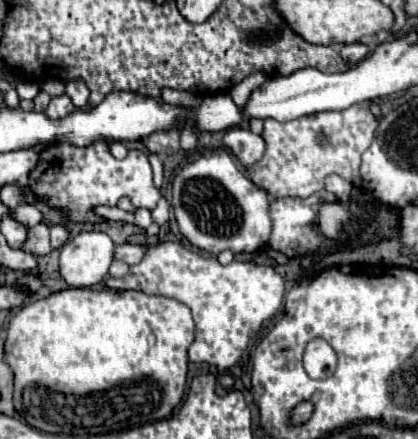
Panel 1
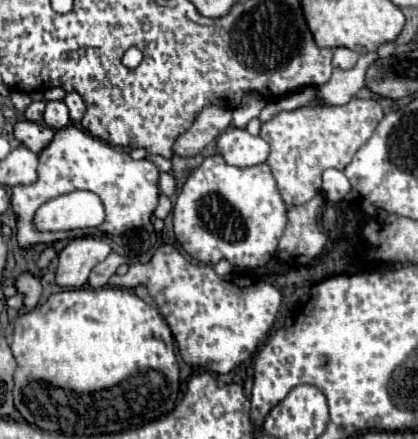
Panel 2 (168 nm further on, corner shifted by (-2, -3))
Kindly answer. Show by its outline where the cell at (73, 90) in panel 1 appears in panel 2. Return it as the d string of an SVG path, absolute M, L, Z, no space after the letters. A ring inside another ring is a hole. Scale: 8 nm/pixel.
M68 92L66 98L64 98L64 104L70 110L70 120L72 122L80 122L82 116L84 116L84 112L86 112L86 106L84 106L80 94L78 92Z

